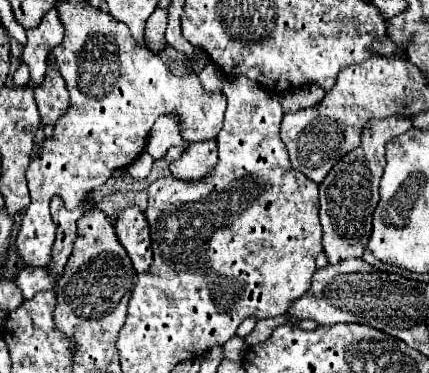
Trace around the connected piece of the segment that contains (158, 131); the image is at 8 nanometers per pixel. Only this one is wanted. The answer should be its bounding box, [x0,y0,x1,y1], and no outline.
[146,113,186,159]

